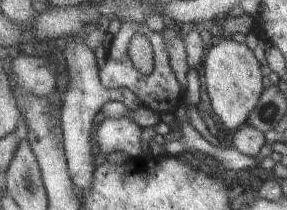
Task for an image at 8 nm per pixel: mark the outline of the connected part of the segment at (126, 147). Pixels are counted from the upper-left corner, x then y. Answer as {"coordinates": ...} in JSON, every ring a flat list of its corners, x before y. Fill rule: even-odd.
{"coordinates":[[129,118,105,119,99,124,97,130,97,143,100,153,107,155,112,152,125,152,130,158,143,157,144,159,157,158,144,155,141,148,141,133,143,128]]}

